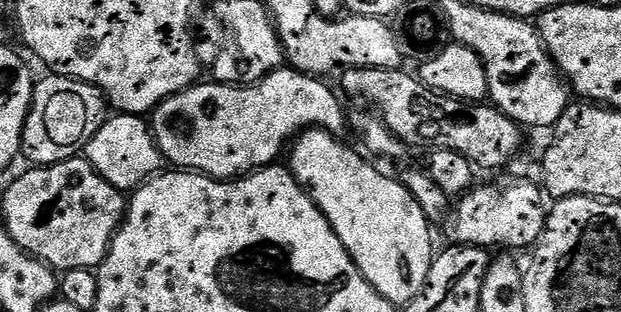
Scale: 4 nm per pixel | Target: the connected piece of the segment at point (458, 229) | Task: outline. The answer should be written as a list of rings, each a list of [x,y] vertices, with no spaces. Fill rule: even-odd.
[[[528,179],[508,183],[505,187],[488,187],[485,191],[480,185],[473,186],[472,190],[459,196],[457,207],[455,204],[454,214],[447,224],[448,235],[452,238],[449,240],[456,245],[488,249],[535,248],[544,232],[546,218],[546,195],[537,184],[536,187]]]

